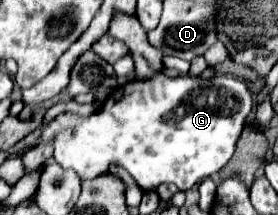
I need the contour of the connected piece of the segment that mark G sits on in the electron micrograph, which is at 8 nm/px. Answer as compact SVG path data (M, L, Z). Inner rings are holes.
M159 74L149 80L127 82L123 84L123 88L119 86L107 98L107 102L87 118L71 112L55 116L39 130L39 134L29 144L19 150L17 156L23 156L27 150L39 144L51 144L53 160L61 168L75 170L81 182L109 174L111 166L119 166L125 168L141 188L153 188L169 182L185 192L201 182L201 178L219 172L229 162L249 112L251 94L243 82L231 76L213 76L203 82L201 78L167 78Z

